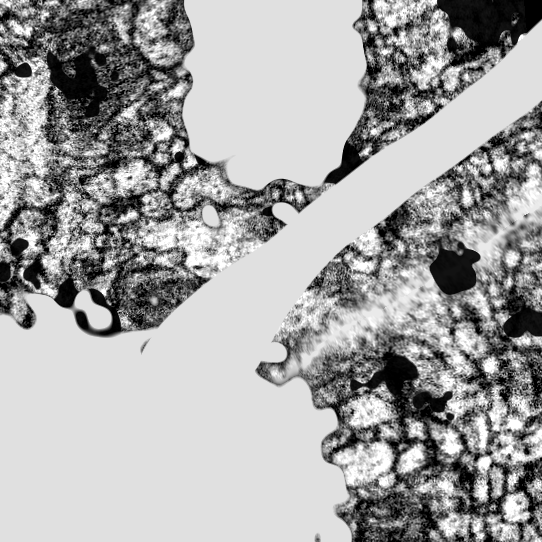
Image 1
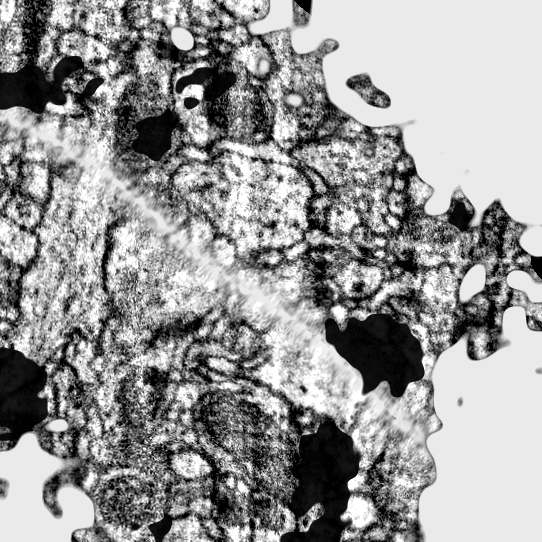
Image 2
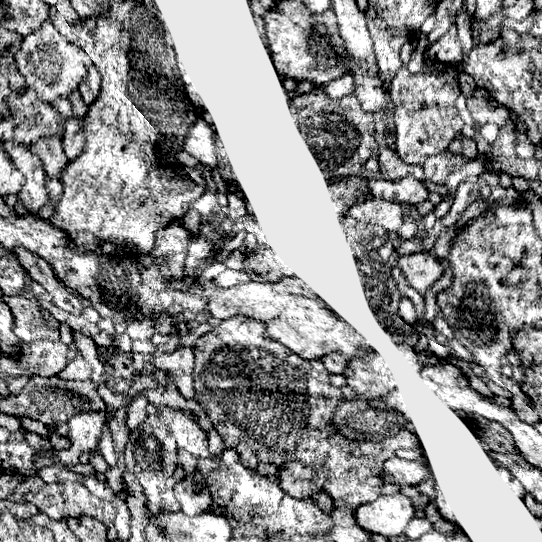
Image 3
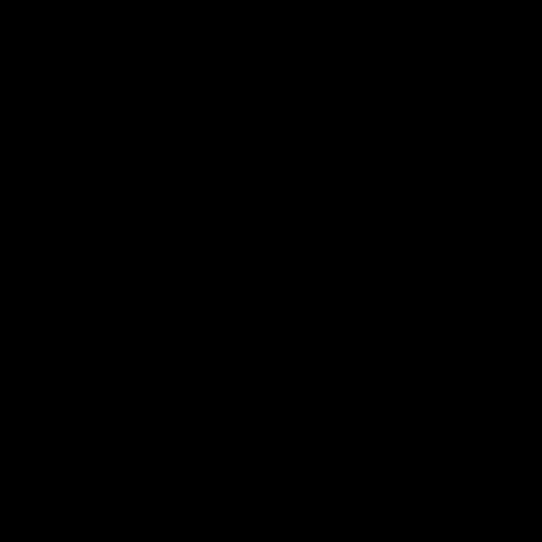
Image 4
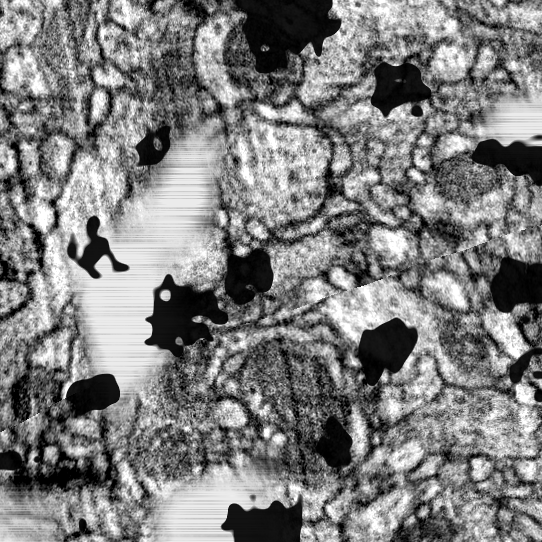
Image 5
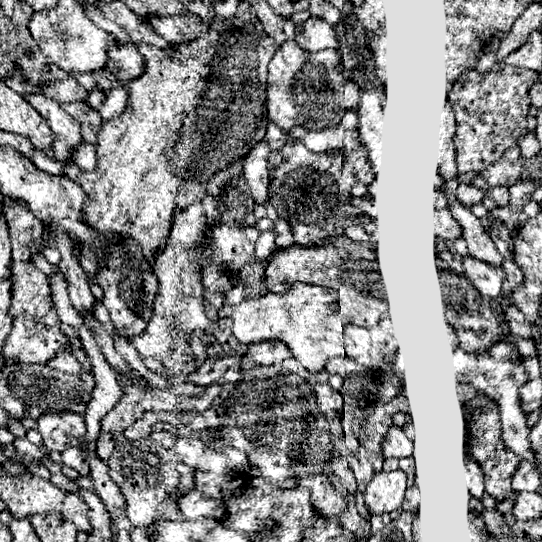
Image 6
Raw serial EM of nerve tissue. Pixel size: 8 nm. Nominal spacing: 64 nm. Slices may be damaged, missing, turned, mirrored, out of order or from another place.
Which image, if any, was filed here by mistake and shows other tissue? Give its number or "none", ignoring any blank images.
none

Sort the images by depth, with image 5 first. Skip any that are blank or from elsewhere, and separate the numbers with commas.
5, 2, 1, 6, 3

